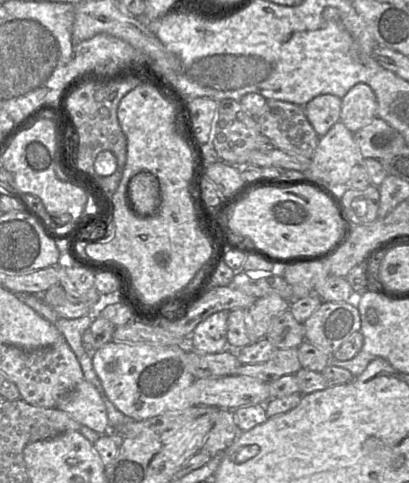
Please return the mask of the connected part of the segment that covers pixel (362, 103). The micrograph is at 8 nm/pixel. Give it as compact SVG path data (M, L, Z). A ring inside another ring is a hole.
M364 83L354 85L341 98L340 121L355 133L372 122L376 115L377 101L373 90Z

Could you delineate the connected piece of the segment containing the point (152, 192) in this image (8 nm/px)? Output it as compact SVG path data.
M149 172L135 174L128 183L128 205L138 217L152 216L160 206L160 187L157 178Z

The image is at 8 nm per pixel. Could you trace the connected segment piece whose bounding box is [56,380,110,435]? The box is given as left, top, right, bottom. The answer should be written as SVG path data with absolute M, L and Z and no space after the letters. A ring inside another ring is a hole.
M86 380L79 382L73 390L63 396L56 408L100 435L110 432L105 403L95 387Z

